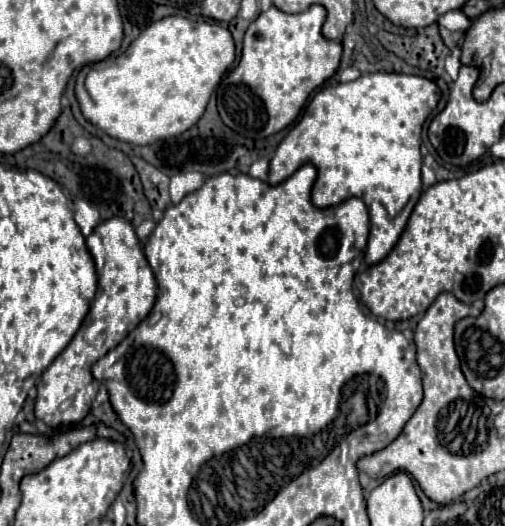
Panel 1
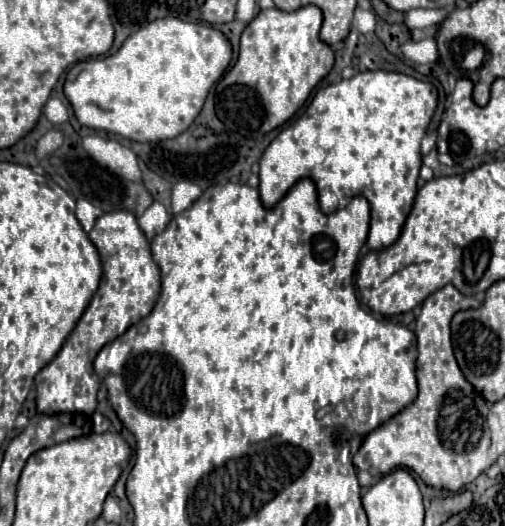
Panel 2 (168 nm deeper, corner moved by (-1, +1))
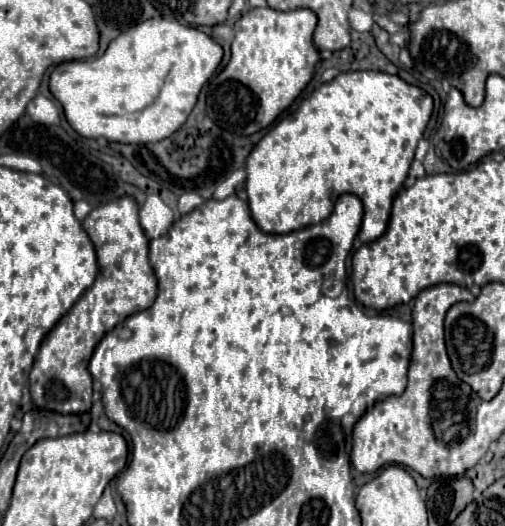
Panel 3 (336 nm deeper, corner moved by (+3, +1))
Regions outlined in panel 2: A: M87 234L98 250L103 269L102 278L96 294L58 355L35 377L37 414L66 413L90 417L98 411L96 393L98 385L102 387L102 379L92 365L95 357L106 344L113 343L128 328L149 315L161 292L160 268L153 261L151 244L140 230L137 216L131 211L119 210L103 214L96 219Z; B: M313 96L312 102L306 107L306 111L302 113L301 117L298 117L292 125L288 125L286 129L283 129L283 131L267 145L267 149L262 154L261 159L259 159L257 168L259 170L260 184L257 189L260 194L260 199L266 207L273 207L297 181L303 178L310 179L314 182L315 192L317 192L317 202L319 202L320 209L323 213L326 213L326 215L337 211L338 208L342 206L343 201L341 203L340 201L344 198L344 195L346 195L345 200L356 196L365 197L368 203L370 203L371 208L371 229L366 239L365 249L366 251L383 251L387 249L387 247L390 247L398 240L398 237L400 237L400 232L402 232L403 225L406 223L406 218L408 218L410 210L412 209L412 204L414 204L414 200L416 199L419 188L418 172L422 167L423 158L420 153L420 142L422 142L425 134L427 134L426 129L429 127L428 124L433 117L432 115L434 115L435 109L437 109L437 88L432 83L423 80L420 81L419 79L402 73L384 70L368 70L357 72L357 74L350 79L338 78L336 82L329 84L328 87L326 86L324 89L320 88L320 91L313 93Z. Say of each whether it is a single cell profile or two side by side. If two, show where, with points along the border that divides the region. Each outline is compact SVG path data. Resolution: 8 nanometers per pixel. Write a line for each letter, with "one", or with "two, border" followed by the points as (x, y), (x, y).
A: one
B: one

